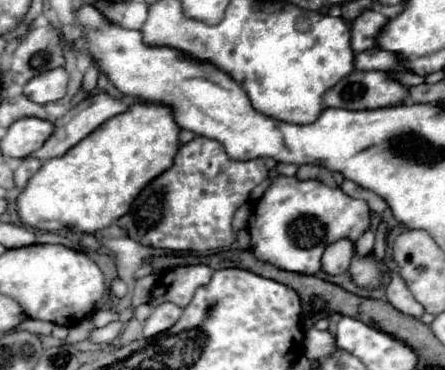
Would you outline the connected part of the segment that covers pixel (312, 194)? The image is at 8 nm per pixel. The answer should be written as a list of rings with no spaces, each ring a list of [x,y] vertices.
[[[276,175],[254,207],[252,225],[248,227],[248,231],[250,231],[250,251],[254,253],[256,259],[272,263],[272,265],[276,265],[284,271],[316,275],[322,267],[320,257],[330,243],[334,243],[342,237],[350,237],[356,243],[358,237],[364,231],[368,231],[368,227],[370,227],[370,209],[366,207],[366,201],[352,199],[340,187],[330,189],[320,181],[300,181],[296,177]]]

